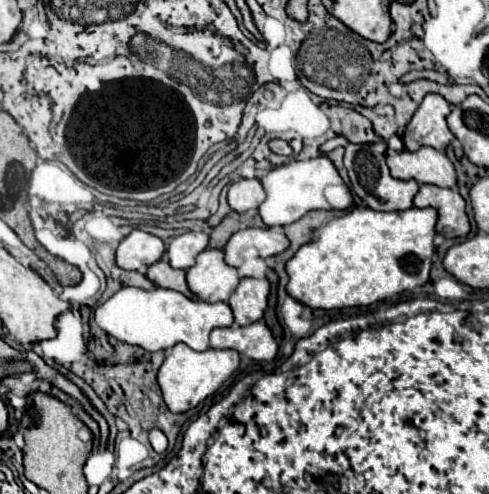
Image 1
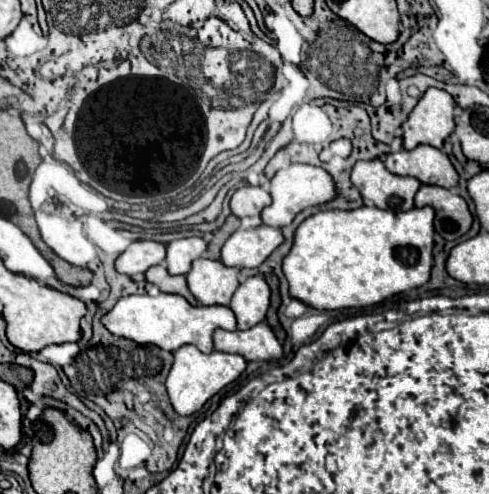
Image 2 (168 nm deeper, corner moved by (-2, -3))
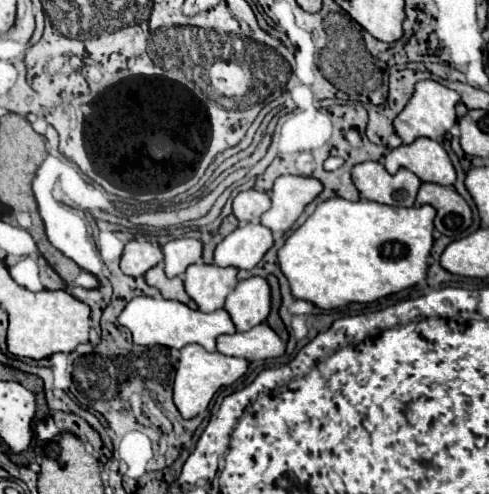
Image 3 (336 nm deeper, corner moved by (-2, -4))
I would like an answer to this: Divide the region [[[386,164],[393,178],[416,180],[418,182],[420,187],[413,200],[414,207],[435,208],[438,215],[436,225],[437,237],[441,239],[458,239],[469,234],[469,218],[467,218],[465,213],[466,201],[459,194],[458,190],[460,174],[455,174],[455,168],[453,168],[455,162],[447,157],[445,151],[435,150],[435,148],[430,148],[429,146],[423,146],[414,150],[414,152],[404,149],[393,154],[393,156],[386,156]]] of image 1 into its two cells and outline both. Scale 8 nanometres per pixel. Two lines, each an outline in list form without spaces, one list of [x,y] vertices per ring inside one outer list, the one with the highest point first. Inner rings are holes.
[[[429,146],[414,152],[404,149],[393,156],[386,156],[386,164],[391,176],[399,180],[416,180],[419,185],[433,184],[439,188],[459,188],[460,174],[455,174],[455,162],[447,157],[445,151]]]
[[[423,184],[414,197],[414,207],[435,208],[438,215],[436,235],[441,239],[458,239],[470,232],[469,218],[465,213],[466,201],[459,193],[459,190]]]

